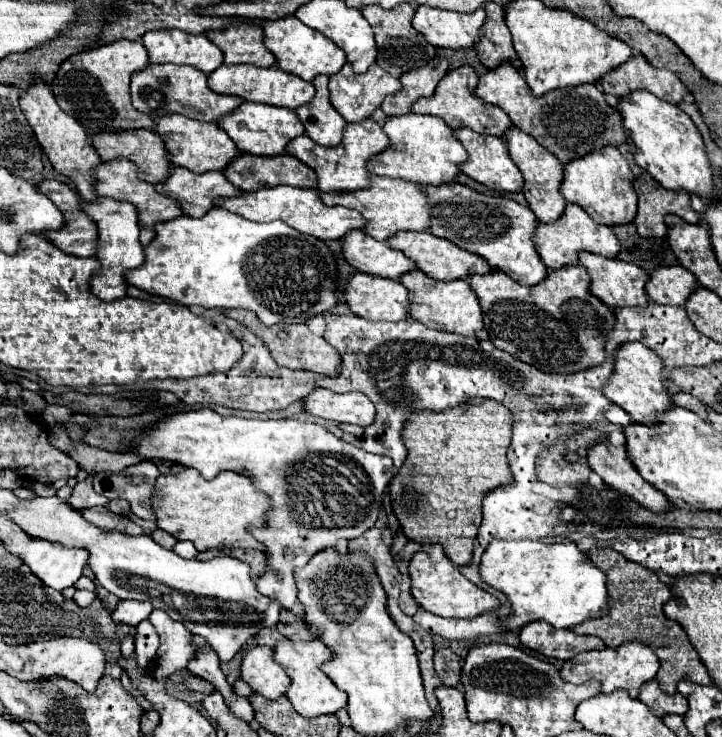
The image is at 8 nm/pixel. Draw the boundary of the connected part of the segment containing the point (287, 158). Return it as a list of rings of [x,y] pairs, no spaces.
[[[242,153],[224,169],[224,175],[232,185],[248,193],[276,185],[292,185],[300,189],[318,187],[316,173],[288,153],[276,157],[256,157]]]

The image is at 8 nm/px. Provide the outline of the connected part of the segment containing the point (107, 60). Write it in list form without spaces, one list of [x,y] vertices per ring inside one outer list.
[[[120,39],[114,43],[98,45],[92,51],[72,55],[60,65],[52,81],[52,93],[60,109],[74,117],[88,133],[154,129],[156,123],[152,117],[136,111],[130,101],[130,77],[148,65],[148,51],[142,41]]]

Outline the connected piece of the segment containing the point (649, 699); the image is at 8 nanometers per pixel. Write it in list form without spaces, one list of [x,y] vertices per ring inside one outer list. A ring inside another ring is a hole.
[[[648,681],[642,685],[640,689],[640,701],[644,701],[648,705],[648,709],[656,715],[656,717],[664,717],[664,715],[670,715],[670,713],[676,713],[676,715],[684,715],[686,709],[688,709],[688,701],[676,693],[676,695],[666,695],[658,681]]]

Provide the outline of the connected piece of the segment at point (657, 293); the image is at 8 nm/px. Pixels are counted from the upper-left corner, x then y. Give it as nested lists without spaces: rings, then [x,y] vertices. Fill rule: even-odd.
[[[674,265],[674,267],[654,269],[650,273],[646,293],[654,303],[684,307],[684,303],[696,291],[696,287],[698,287],[698,281],[694,273],[690,273],[680,265]]]

